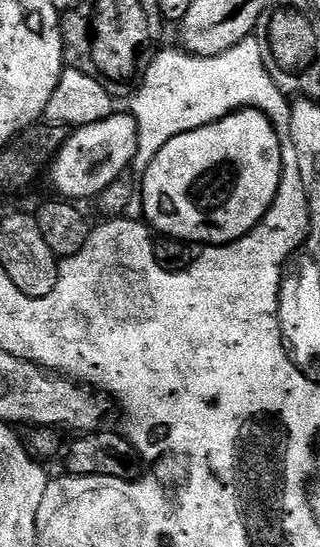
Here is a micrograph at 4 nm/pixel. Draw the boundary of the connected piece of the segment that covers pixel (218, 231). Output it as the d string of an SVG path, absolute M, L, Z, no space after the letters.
M240 109L236 113L229 113L227 117L222 117L219 121L213 121L210 125L205 125L199 129L188 131L184 135L176 135L165 147L158 152L145 166L146 178L140 181L140 205L146 212L145 220L155 234L164 237L175 237L187 243L199 241L199 246L213 247L215 245L231 245L234 241L239 241L243 235L253 231L260 223L260 219L272 206L276 199L276 191L280 187L282 178L282 144L278 138L274 124L258 109Z

